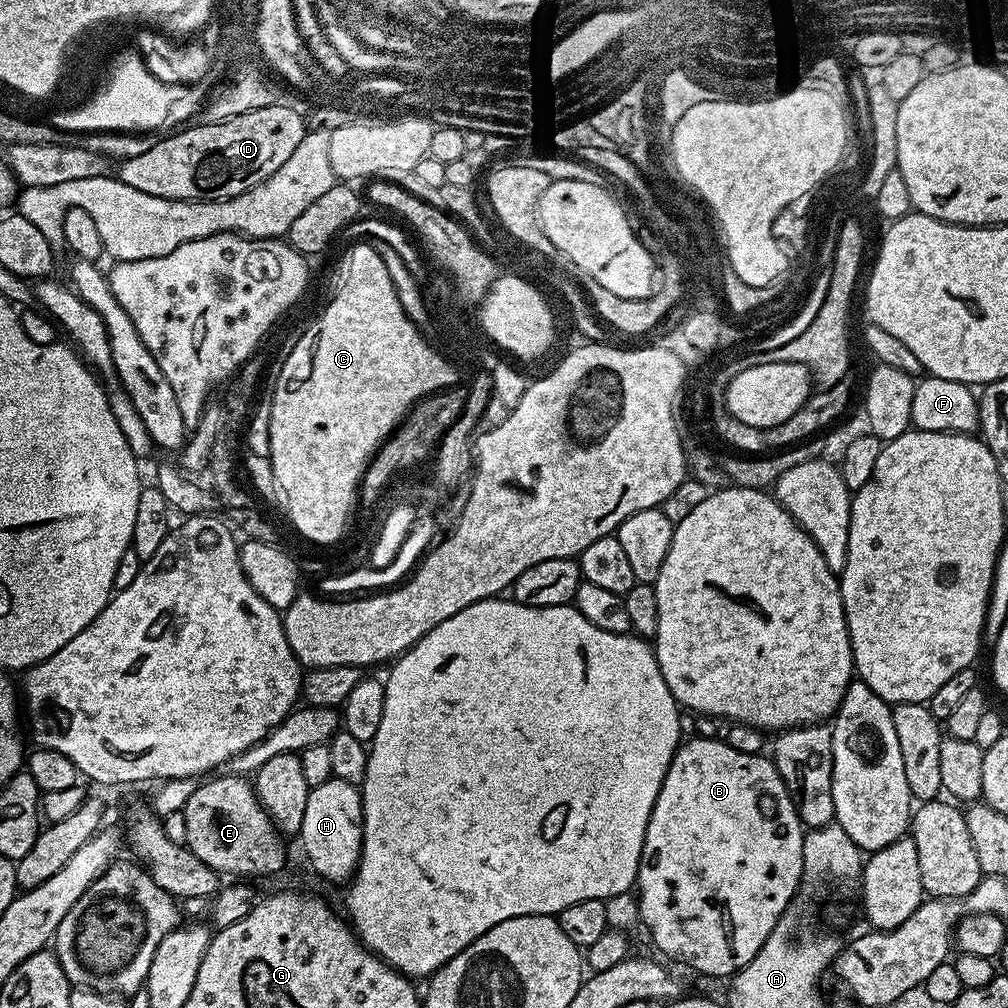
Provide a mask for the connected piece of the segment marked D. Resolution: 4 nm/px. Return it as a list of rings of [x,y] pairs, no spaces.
[[[277,102],[220,124],[184,126],[173,136],[157,139],[146,154],[119,161],[118,178],[142,194],[172,200],[232,199],[269,179],[302,142],[305,117],[296,108]]]

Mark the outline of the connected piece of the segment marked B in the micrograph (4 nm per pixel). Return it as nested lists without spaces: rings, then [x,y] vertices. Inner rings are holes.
[[[700,736],[697,740],[685,739],[676,749],[674,758],[670,762],[670,770],[666,770],[666,778],[662,782],[662,790],[658,790],[658,798],[654,802],[654,810],[650,814],[650,822],[646,826],[646,838],[642,846],[642,858],[640,859],[640,872],[636,875],[638,899],[640,902],[640,920],[642,928],[648,931],[652,944],[661,952],[661,957],[669,956],[704,976],[725,976],[731,978],[737,972],[741,972],[762,950],[762,942],[770,938],[777,922],[789,911],[792,899],[796,892],[801,891],[804,879],[804,859],[802,858],[802,846],[804,845],[804,833],[806,829],[800,823],[800,815],[796,813],[794,802],[778,774],[775,764],[767,755],[754,752],[734,750],[727,739],[711,740],[708,736]]]

